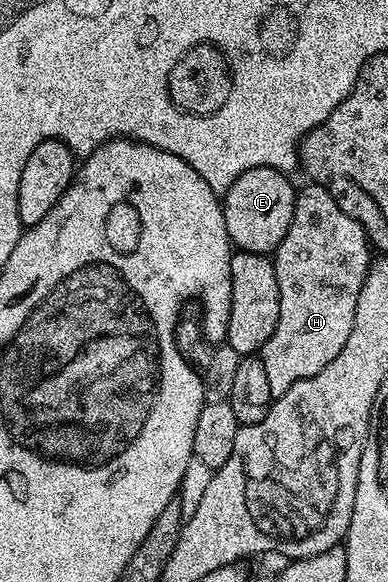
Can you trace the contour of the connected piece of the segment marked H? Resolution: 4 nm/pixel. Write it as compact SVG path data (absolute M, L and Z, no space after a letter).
M305 184L297 190L291 228L287 228L287 236L283 236L271 255L275 280L279 280L279 324L275 324L271 340L259 351L274 398L283 396L291 384L307 380L315 376L315 372L323 372L323 368L339 356L343 344L347 344L347 336L351 336L355 324L355 306L371 265L369 250L371 243L364 228L335 204L331 192L316 184Z

